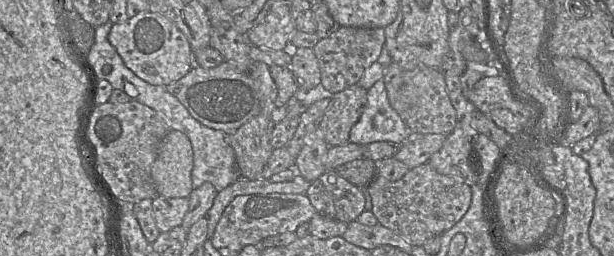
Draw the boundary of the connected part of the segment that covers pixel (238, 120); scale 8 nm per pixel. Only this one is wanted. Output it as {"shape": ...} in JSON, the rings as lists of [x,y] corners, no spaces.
{"shape":[[[224,61],[209,69],[193,66],[184,77],[167,85],[166,89],[182,103],[194,119],[226,135],[235,133],[261,111],[258,82],[232,61]]]}

